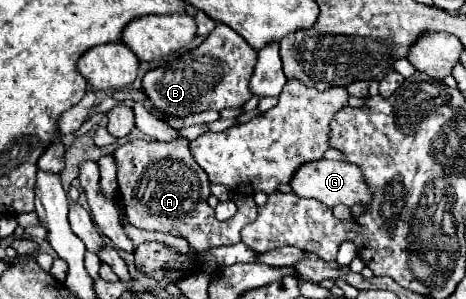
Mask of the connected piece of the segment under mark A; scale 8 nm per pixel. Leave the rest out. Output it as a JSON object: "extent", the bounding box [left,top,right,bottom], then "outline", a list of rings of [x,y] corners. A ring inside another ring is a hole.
{"extent":[113,138,257,250],"outline":[[[179,138],[173,142],[157,140],[131,140],[113,152],[117,160],[117,184],[125,204],[127,220],[141,230],[159,230],[173,236],[183,236],[193,250],[209,250],[225,244],[241,242],[241,228],[257,218],[257,204],[253,196],[237,194],[236,214],[225,222],[215,218],[213,208],[207,204],[209,178],[205,170],[195,164],[189,152],[189,140]]]}

